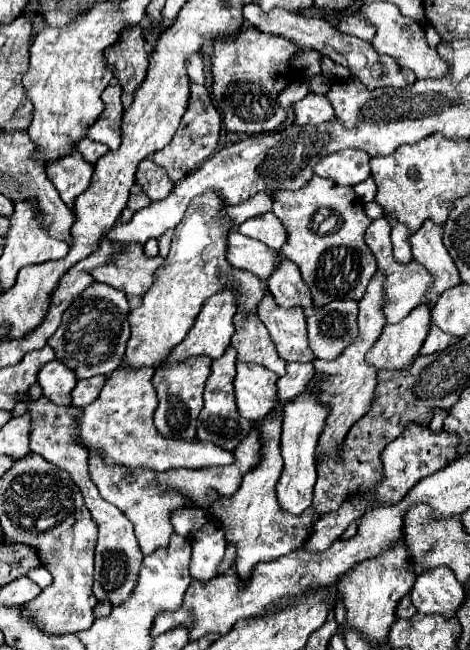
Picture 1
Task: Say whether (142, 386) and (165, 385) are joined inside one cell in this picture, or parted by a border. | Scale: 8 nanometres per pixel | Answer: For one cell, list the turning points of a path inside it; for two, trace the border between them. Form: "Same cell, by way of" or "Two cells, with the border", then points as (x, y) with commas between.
Two cells, with the border (155, 368), (152, 385), (156, 390), (158, 398), (158, 408), (153, 416), (156, 429), (164, 437), (172, 439), (194, 440), (196, 438)

